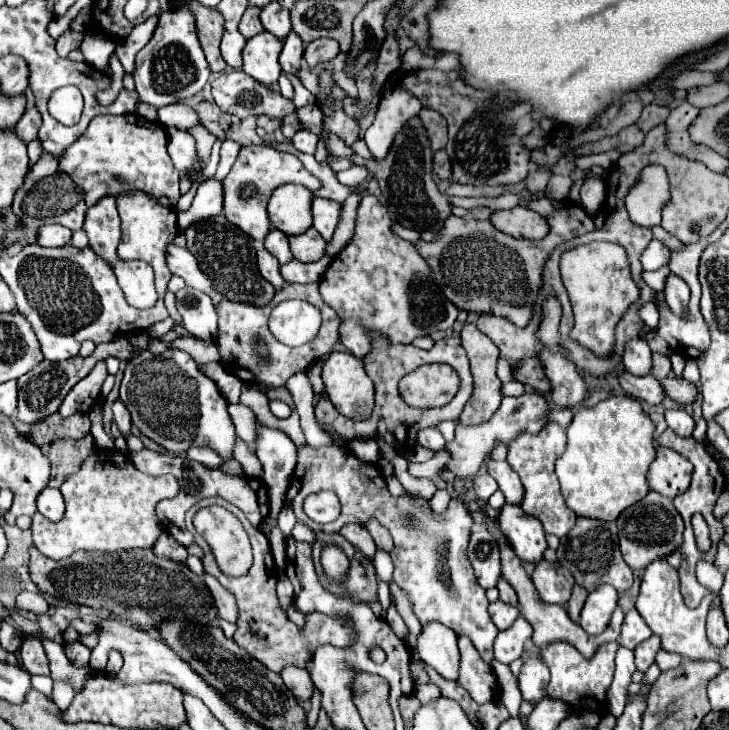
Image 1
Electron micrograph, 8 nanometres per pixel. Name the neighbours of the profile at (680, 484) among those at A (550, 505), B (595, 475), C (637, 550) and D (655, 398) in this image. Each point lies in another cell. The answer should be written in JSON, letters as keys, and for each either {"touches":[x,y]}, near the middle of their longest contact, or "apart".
{"A":"apart","B":{"touches":[648,468]},"C":{"touches":[661,494]},"D":"apart"}

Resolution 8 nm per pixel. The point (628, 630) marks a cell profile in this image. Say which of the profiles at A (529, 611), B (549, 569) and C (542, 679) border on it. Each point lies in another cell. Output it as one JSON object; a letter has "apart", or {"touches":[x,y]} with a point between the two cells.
{"A":{"touches":[621,626]},"B":"apart","C":"apart"}

